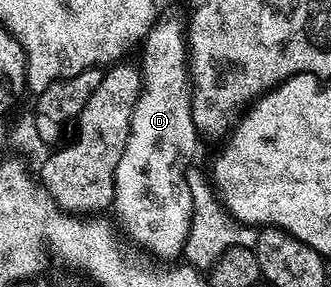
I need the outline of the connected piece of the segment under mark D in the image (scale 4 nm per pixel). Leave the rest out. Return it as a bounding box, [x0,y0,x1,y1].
[112,20,199,257]

